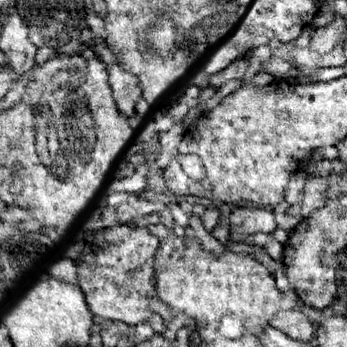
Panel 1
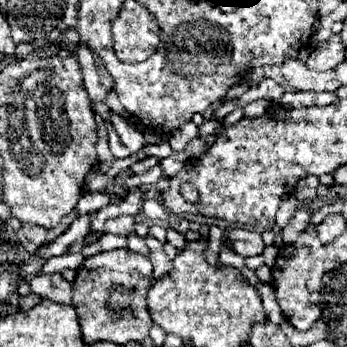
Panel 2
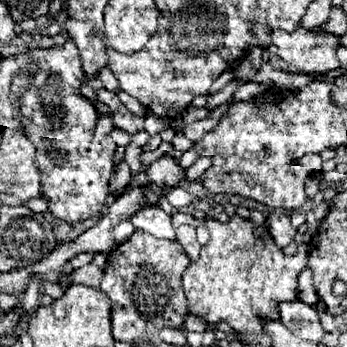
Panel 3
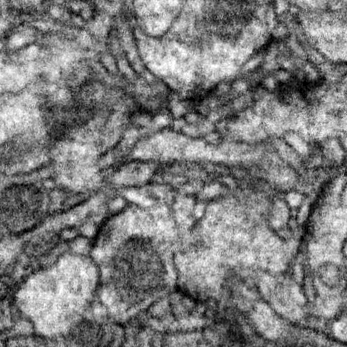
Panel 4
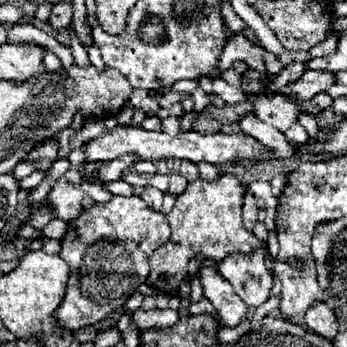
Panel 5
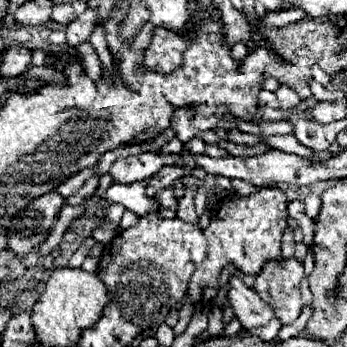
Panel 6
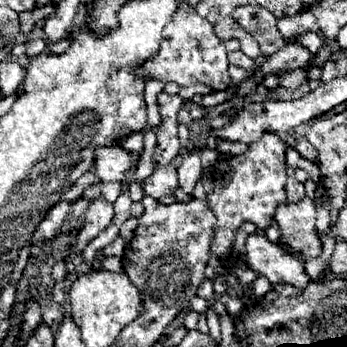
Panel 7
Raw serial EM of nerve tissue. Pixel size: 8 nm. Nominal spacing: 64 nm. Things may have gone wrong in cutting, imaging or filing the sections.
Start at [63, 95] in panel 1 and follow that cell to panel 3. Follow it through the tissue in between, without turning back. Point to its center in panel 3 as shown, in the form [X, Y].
[35, 99]

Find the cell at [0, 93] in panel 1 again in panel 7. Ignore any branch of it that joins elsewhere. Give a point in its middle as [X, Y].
[10, 75]

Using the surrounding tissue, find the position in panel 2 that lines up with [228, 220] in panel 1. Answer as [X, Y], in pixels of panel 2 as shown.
[218, 243]

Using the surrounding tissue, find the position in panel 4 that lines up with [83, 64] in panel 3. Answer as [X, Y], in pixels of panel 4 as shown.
[110, 42]

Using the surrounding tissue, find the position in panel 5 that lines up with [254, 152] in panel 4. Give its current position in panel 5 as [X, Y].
[219, 145]

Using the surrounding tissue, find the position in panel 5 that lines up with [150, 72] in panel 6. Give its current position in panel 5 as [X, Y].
[135, 47]

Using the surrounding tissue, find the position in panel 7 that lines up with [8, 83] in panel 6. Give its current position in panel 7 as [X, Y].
[2, 106]

